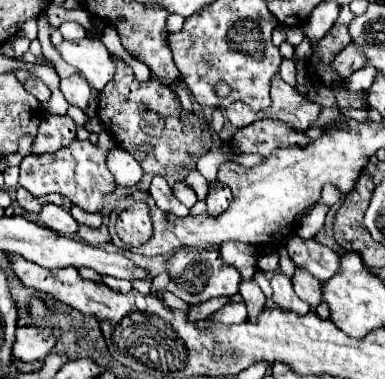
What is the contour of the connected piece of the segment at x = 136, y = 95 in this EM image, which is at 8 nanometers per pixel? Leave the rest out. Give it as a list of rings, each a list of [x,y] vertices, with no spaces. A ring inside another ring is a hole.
[[[111,56],[111,58],[117,70],[115,70],[115,78],[103,88],[99,96],[101,100],[99,100],[97,116],[105,124],[105,130],[117,140],[117,144],[125,148],[141,164],[145,174],[141,182],[135,186],[135,190],[147,192],[155,176],[163,176],[171,188],[175,182],[185,182],[187,174],[197,168],[199,156],[203,156],[207,150],[213,148],[213,142],[211,142],[213,132],[209,128],[205,112],[183,110],[177,94],[169,86],[161,82],[139,82],[133,70],[121,58],[117,56]],[[141,104],[147,104],[151,112],[163,116],[169,126],[141,124],[143,122],[143,114],[139,110]]]

